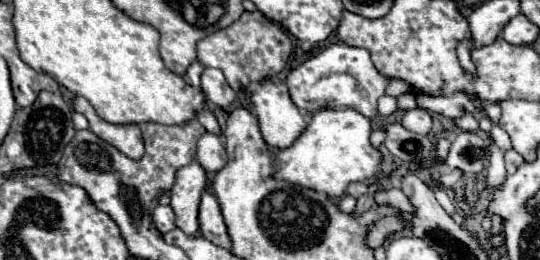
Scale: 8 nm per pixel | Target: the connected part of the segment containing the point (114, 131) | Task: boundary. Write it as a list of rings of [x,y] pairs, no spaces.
[[[81,96],[73,98],[73,108],[75,108],[75,112],[79,112],[87,118],[89,130],[95,132],[101,140],[107,140],[119,152],[123,152],[135,160],[139,156],[143,156],[145,148],[143,148],[143,138],[141,138],[137,124],[111,124],[111,122],[99,118],[97,112],[93,110],[93,106]]]

